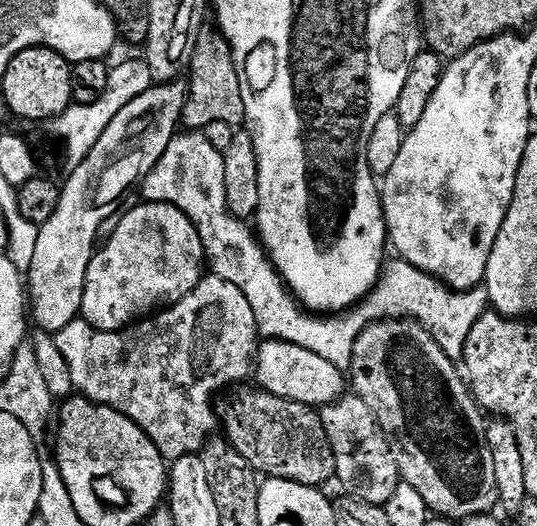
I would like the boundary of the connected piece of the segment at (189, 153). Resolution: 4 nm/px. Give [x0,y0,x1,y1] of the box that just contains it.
[139,133,489,371]

